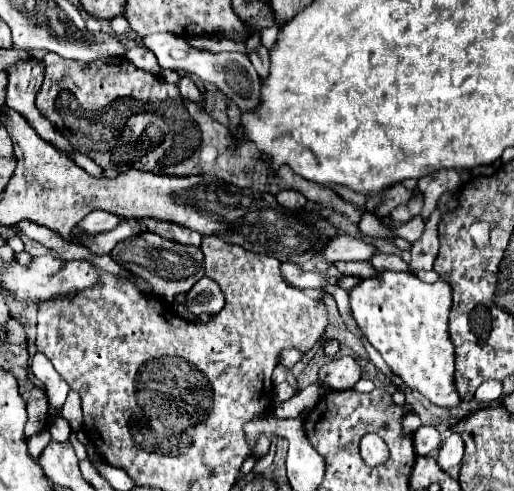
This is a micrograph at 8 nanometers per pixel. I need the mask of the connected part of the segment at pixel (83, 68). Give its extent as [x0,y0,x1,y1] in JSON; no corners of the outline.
[36,52,382,224]

